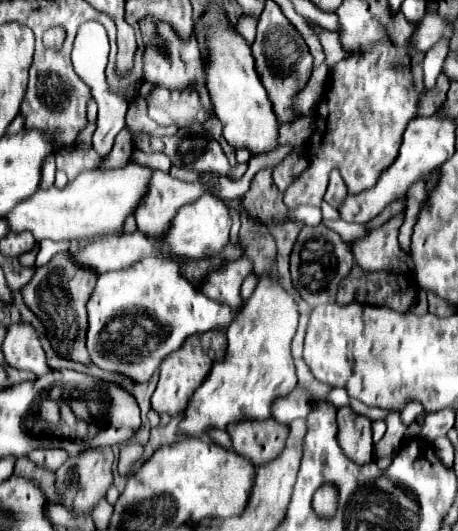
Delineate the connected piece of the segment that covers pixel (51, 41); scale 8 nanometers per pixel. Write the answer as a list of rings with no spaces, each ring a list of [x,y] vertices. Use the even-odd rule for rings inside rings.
[[[54,26],[54,28],[50,28],[46,34],[44,34],[44,44],[50,48],[60,48],[62,44],[64,44],[64,38],[66,38],[66,30],[62,28],[62,26]]]

